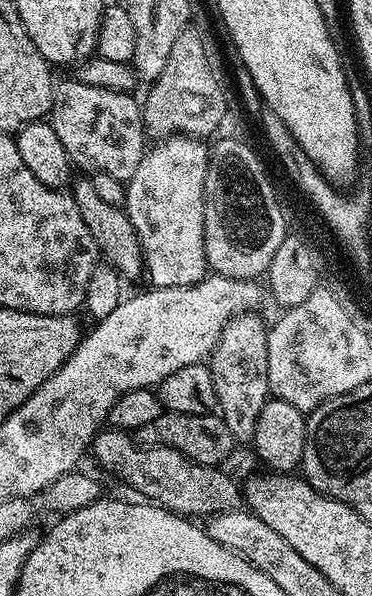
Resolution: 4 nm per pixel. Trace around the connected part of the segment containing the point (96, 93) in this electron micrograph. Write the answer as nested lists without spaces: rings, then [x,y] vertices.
[[[76,80],[55,82],[49,121],[76,169],[113,176],[122,182],[131,178],[145,153],[141,106],[131,98],[132,95],[125,91],[111,91]]]

